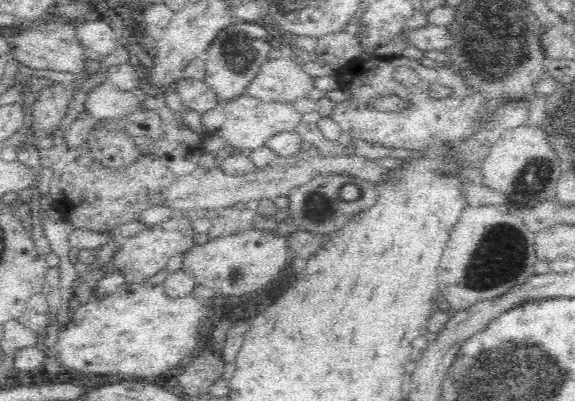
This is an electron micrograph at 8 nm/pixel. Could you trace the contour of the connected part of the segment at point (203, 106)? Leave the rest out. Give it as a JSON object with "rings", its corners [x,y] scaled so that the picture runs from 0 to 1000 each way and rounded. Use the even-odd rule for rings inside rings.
{"rings":[[[311,197],[308,232],[315,237],[315,267],[343,277],[350,287],[374,272],[381,257],[372,227],[367,227],[355,200]]]}

